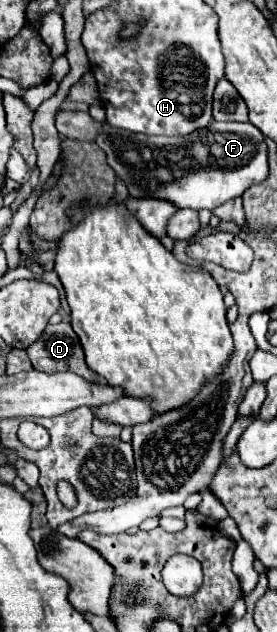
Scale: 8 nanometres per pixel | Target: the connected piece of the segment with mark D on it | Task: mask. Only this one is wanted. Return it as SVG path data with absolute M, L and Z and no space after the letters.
M68 322L48 326L46 332L42 332L42 336L38 338L38 342L32 342L26 348L26 354L30 356L30 362L36 370L42 372L70 370L90 382L96 380L96 374L86 366L80 338L74 334Z

